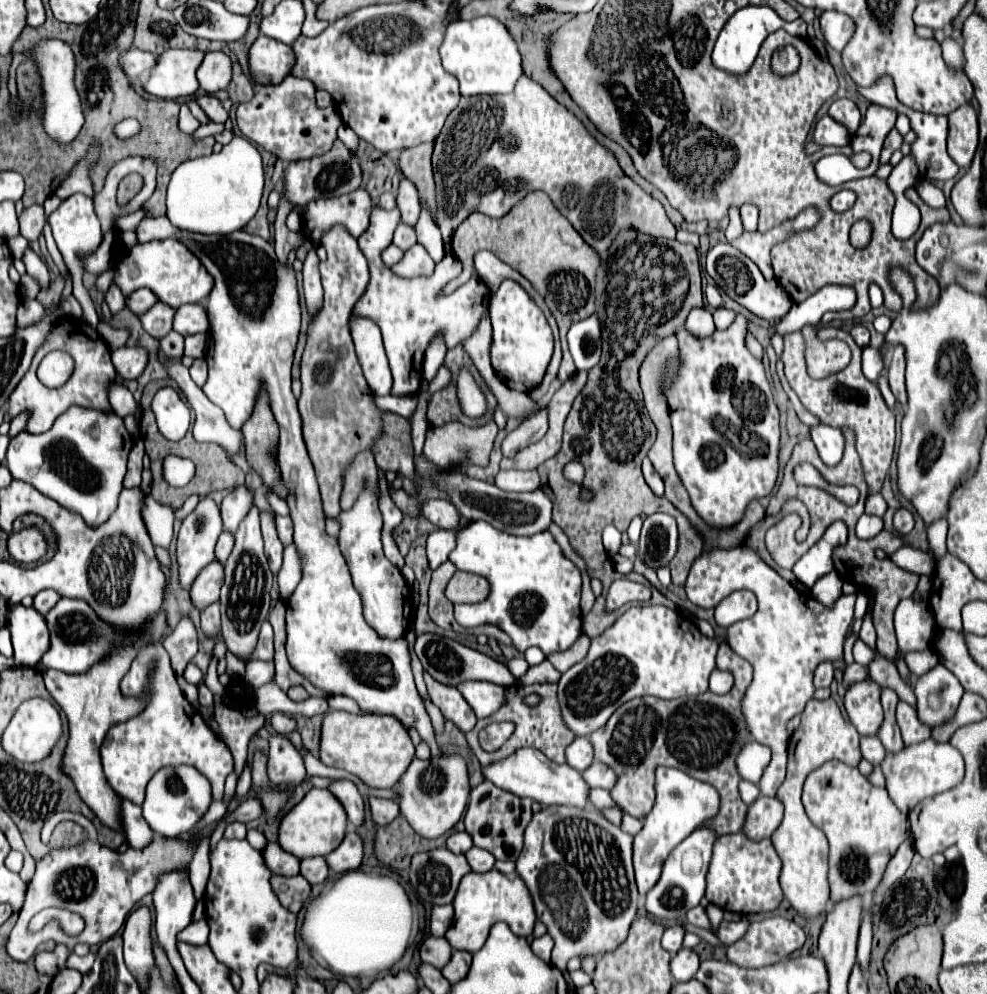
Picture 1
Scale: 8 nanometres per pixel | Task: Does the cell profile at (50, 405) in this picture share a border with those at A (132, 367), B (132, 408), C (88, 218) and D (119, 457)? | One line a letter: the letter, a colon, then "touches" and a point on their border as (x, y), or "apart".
A: touches (113, 366)
B: touches (108, 397)
C: touches (88, 323)
D: touches (63, 412)

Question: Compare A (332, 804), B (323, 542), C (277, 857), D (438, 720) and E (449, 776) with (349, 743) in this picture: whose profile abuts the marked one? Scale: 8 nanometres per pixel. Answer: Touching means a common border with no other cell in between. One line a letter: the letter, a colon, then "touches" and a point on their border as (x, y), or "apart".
A: apart
B: touches (392, 716)
C: apart
D: apart
E: touches (404, 773)

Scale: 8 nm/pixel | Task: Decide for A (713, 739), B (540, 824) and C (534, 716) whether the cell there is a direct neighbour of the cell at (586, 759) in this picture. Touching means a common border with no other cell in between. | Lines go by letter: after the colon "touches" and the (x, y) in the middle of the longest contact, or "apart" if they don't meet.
A: touches (592, 748)
B: apart
C: touches (565, 750)

